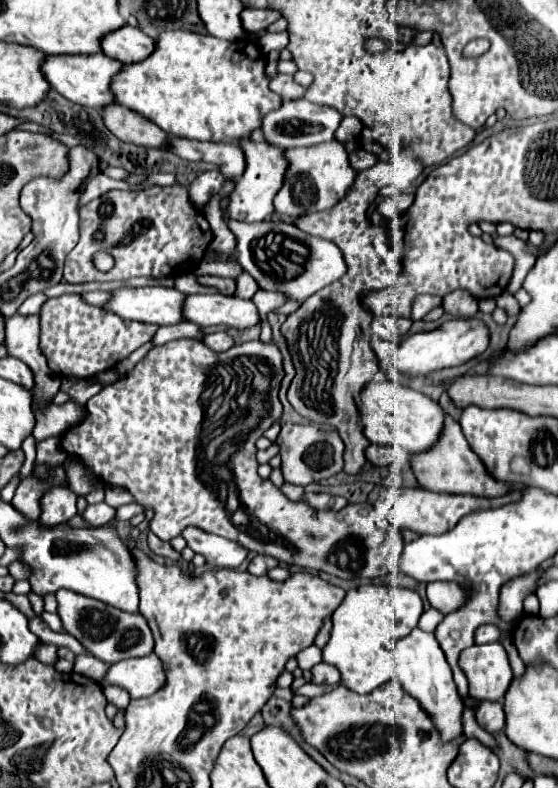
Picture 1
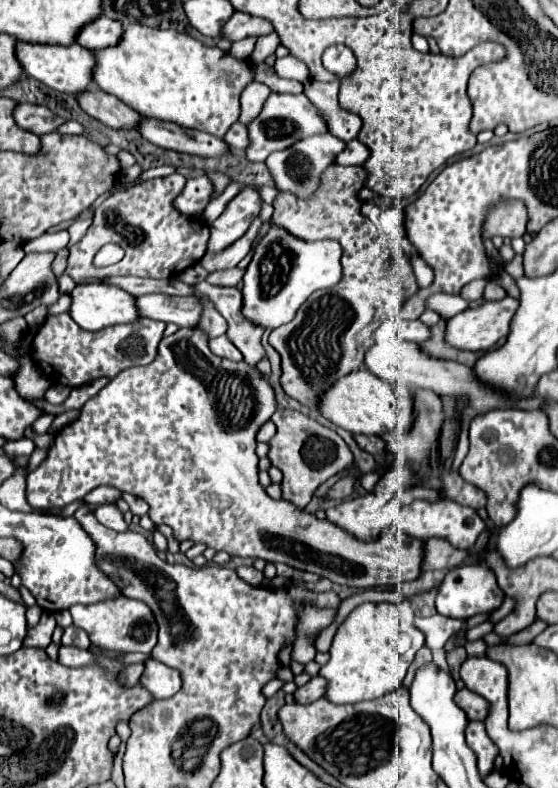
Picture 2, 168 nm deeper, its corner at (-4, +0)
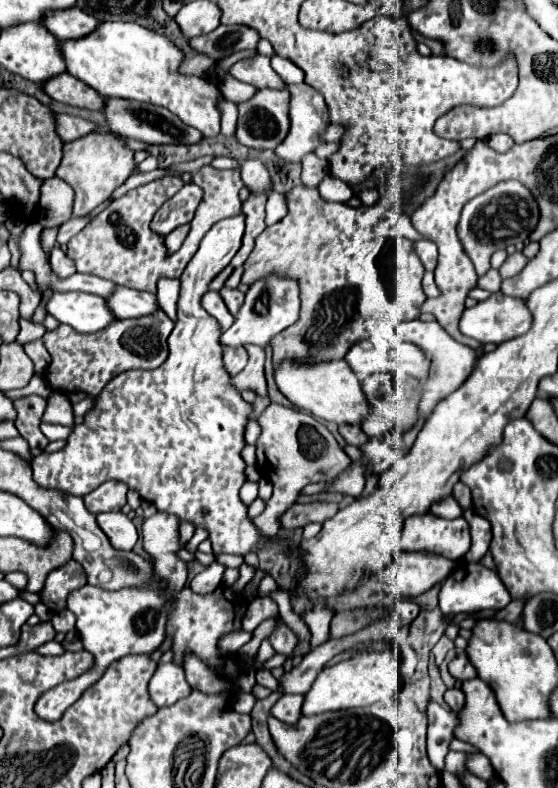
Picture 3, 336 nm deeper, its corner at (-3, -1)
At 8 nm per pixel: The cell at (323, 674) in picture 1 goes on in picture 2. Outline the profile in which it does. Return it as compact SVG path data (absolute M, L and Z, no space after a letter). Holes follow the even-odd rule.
M317 675L309 683L305 683L303 687L297 689L295 699L299 703L311 703L311 701L315 701L315 699L319 699L319 697L325 695L325 687L327 687L327 679L321 677L321 675Z

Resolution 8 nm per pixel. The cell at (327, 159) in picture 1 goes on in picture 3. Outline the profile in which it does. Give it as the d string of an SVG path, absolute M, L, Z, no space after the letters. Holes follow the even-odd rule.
M284 84L284 86L290 94L290 104L288 104L290 132L284 138L284 142L278 144L276 152L280 158L284 158L288 162L300 162L304 154L314 152L316 146L322 144L320 134L322 134L322 130L328 128L328 108L326 108L326 102L320 96L320 92L316 92L312 86L308 86L308 84Z

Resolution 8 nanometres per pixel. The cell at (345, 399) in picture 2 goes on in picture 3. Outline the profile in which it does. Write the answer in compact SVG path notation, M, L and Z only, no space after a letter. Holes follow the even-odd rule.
M282 360L274 366L274 380L280 392L300 410L306 410L322 420L336 424L360 424L360 420L368 414L368 400L360 388L360 380L348 368L344 360L324 362L324 364L308 364L298 360Z

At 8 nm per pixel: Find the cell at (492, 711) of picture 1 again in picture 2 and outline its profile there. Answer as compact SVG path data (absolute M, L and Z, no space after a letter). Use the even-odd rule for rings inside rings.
M461 689L455 695L455 703L465 711L469 721L485 721L489 715L489 701L485 701L481 695Z

